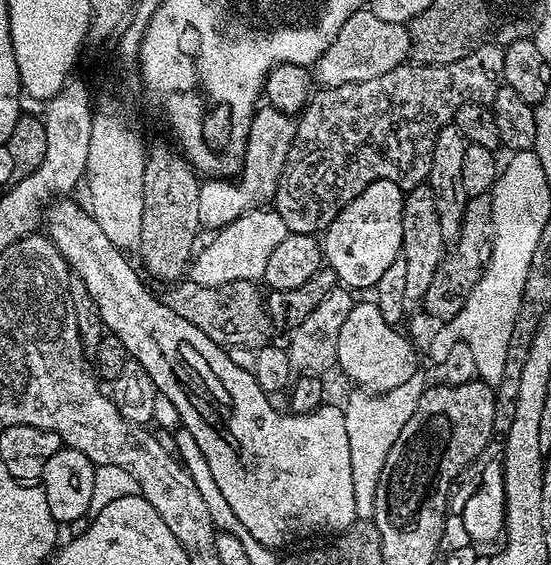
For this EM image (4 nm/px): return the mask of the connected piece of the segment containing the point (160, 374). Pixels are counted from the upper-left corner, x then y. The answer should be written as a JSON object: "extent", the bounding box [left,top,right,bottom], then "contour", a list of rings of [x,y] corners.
{"extent":[46,197,355,549],"contour":[[[63,197],[58,201],[50,204],[49,210],[46,212],[46,222],[51,222],[51,231],[49,230],[49,238],[55,247],[63,254],[66,259],[68,268],[73,275],[80,278],[85,283],[93,301],[97,303],[97,309],[100,310],[100,316],[103,318],[103,326],[110,334],[120,339],[121,345],[124,346],[126,354],[132,359],[136,359],[145,369],[145,373],[149,373],[149,377],[153,381],[156,392],[165,397],[169,397],[169,401],[173,401],[173,405],[177,408],[179,414],[179,422],[181,427],[193,433],[193,438],[197,441],[198,448],[205,455],[205,460],[209,463],[213,478],[217,481],[217,486],[221,489],[229,506],[233,509],[233,513],[237,515],[237,520],[241,521],[241,525],[245,525],[245,529],[249,531],[261,543],[267,547],[274,549],[282,548],[287,545],[293,535],[299,531],[311,531],[311,527],[343,527],[347,524],[347,519],[353,518],[355,515],[355,506],[353,505],[353,465],[349,465],[349,433],[345,429],[345,417],[343,416],[344,408],[327,407],[320,405],[315,411],[307,414],[286,413],[287,415],[278,415],[275,407],[270,403],[268,392],[261,389],[261,385],[257,385],[254,374],[250,370],[242,367],[239,361],[230,359],[228,352],[219,344],[209,341],[209,337],[205,337],[205,333],[201,333],[201,329],[197,329],[197,325],[189,325],[189,321],[185,321],[185,317],[177,317],[177,313],[173,313],[173,309],[169,309],[166,302],[161,301],[155,295],[147,292],[147,287],[143,284],[144,276],[126,259],[127,255],[113,242],[105,237],[104,230],[97,225],[97,221],[91,215],[90,210],[78,207],[74,203],[74,198]]]}

